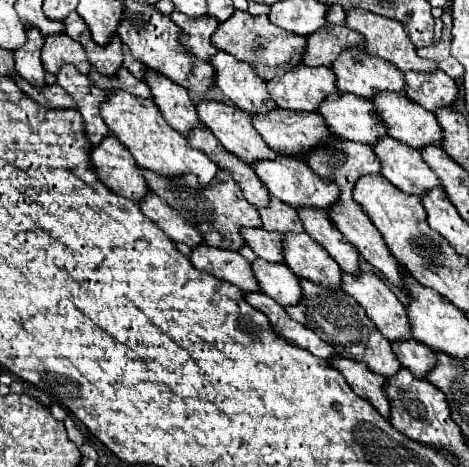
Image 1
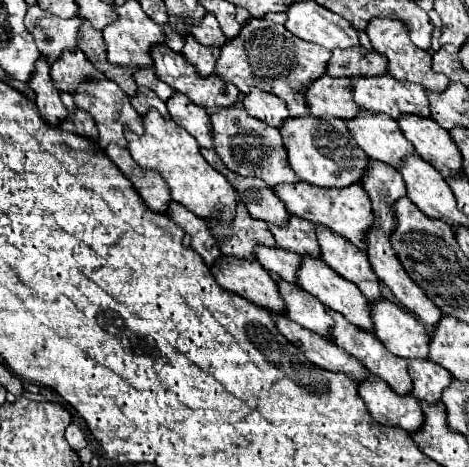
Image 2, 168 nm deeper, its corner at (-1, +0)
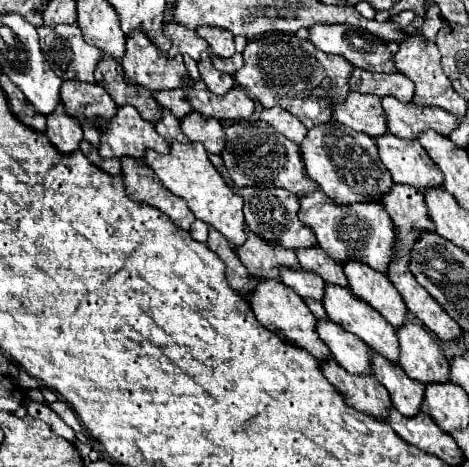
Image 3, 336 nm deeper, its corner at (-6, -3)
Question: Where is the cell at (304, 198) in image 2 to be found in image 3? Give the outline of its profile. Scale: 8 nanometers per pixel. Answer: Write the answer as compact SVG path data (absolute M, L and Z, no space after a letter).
M316 190L300 198L298 216L308 228L312 228L312 232L320 242L320 248L324 248L324 252L338 264L356 260L368 264L370 268L382 274L388 274L388 262L392 260L392 246L396 244L396 230L382 204L362 202L362 204L342 206L330 200L322 190Z

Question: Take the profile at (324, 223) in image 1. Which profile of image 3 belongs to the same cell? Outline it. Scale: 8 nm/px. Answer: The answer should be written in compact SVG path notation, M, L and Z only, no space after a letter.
M348 262L342 268L350 282L350 290L354 292L358 300L378 310L394 328L400 328L406 324L408 308L400 292L394 288L394 284L384 274L360 262Z

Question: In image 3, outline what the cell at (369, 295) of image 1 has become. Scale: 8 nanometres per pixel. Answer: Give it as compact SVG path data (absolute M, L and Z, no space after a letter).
M408 322L406 326L398 328L398 340L400 366L408 378L416 378L416 382L422 384L450 382L450 362L430 332L418 324Z

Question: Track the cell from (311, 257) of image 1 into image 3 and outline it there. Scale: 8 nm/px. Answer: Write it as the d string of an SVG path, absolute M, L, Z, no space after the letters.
M328 284L326 286L326 292L324 292L324 300L322 300L328 316L332 322L340 324L344 330L352 332L354 336L358 336L360 340L364 340L374 352L378 352L380 356L392 360L392 364L398 364L398 338L396 338L396 330L394 326L390 326L388 322L384 322L384 316L376 310L372 310L372 306L368 306L366 302L354 298L352 292L348 292L348 288L342 288L342 286L332 286Z

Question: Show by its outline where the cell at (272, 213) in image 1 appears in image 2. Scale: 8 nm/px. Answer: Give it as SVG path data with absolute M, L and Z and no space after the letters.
M291 215L287 225L275 227L271 223L269 229L281 249L293 251L297 255L315 255L315 257L321 255L317 237L315 237L315 227L311 227L311 223L307 223L307 219L299 219L297 215Z

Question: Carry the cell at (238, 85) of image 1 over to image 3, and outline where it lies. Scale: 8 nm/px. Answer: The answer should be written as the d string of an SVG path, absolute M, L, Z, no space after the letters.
M270 108L270 110L264 110L262 116L260 116L266 124L270 124L276 132L280 132L282 136L286 136L288 140L300 144L306 136L306 126L290 112L282 110L282 108Z

